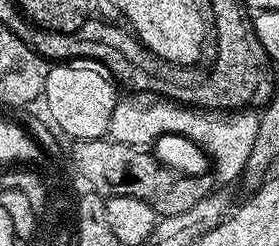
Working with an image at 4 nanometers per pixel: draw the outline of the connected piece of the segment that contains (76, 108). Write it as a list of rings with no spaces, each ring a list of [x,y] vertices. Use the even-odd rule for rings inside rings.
[[[57,63],[47,75],[43,102],[49,108],[52,124],[62,134],[78,141],[104,138],[109,132],[111,111],[117,106],[119,89],[108,72],[89,63]]]

